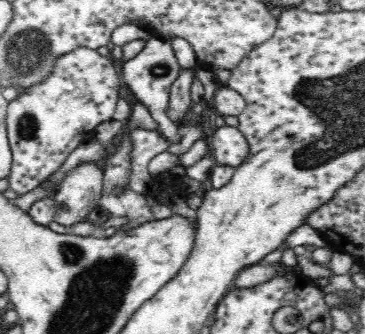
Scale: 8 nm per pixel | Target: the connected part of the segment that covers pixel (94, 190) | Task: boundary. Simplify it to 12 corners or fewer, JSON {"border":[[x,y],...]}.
{"border":[[81,162],[54,196],[61,226],[88,220],[103,192],[104,169]]}

